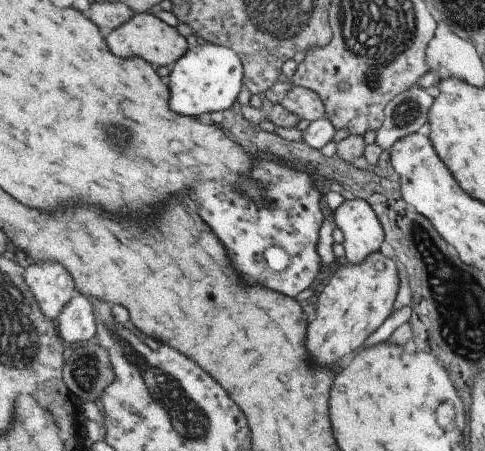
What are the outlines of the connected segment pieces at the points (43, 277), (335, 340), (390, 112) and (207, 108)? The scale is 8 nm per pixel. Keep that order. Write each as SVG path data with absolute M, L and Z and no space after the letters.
M35 260L25 272L41 309L51 319L58 321L71 300L78 295L77 282L60 262Z
M372 253L357 265L336 264L334 272L317 294L316 318L310 322L308 342L310 356L320 366L346 362L346 358L362 348L365 340L391 315L392 306L400 286L401 265L382 253Z
M414 83L398 93L385 108L385 119L376 131L375 142L383 150L390 150L397 140L417 133L426 122L434 102L434 92Z
M208 42L191 47L188 54L174 65L170 75L172 92L171 107L177 113L186 116L200 116L210 112L225 111L238 102L247 77L246 63L242 57L229 46Z

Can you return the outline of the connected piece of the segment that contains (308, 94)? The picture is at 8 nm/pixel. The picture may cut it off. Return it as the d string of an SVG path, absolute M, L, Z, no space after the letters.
M300 85L295 86L282 95L280 102L310 122L326 118L322 99L317 92L309 88Z

